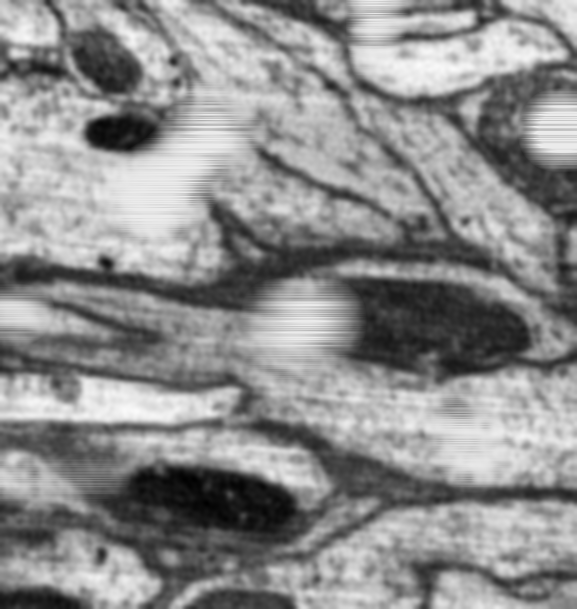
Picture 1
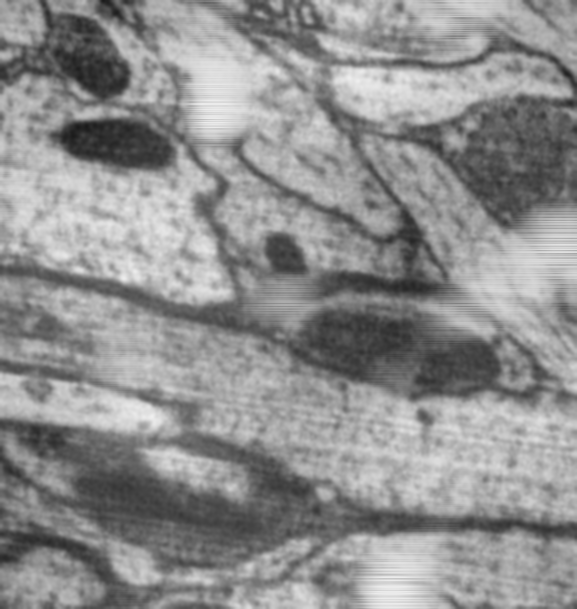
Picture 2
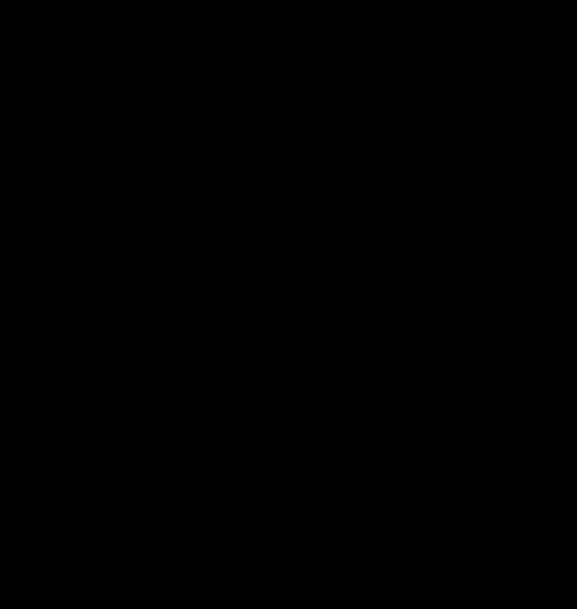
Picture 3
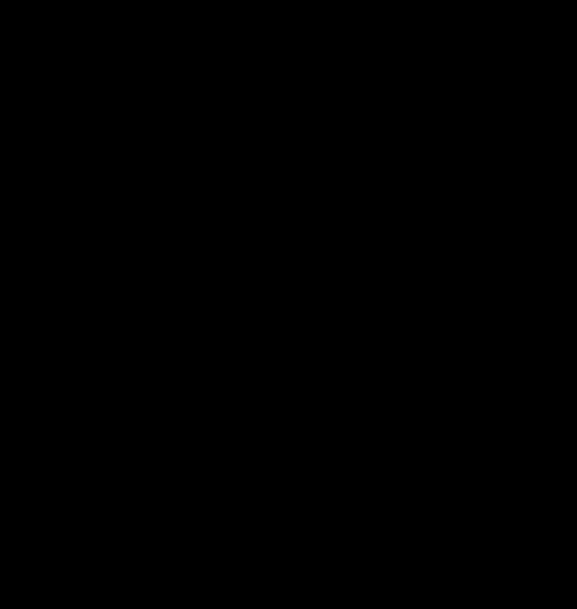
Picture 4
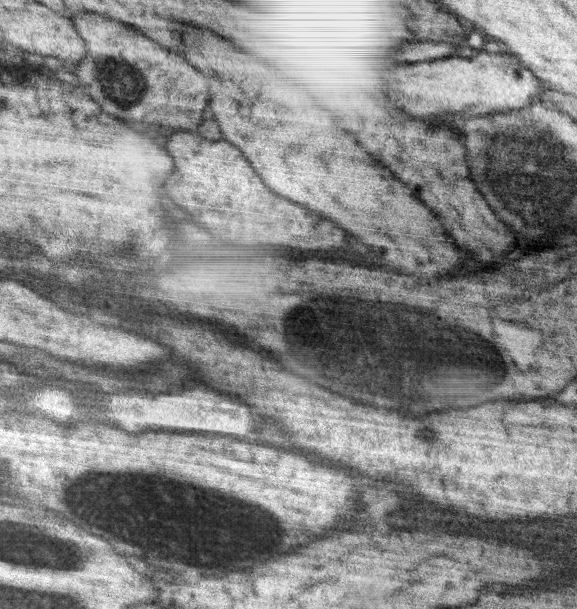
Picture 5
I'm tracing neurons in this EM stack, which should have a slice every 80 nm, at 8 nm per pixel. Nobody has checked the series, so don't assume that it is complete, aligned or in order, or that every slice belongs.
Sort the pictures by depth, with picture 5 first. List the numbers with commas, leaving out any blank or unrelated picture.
5, 1, 2

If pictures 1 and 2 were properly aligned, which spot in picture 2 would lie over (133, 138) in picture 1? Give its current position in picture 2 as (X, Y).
(123, 145)

